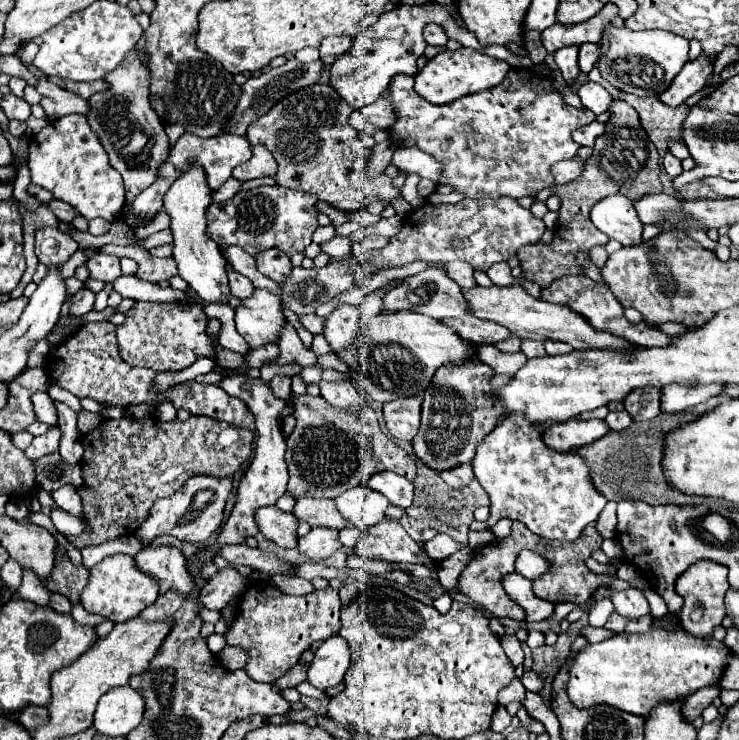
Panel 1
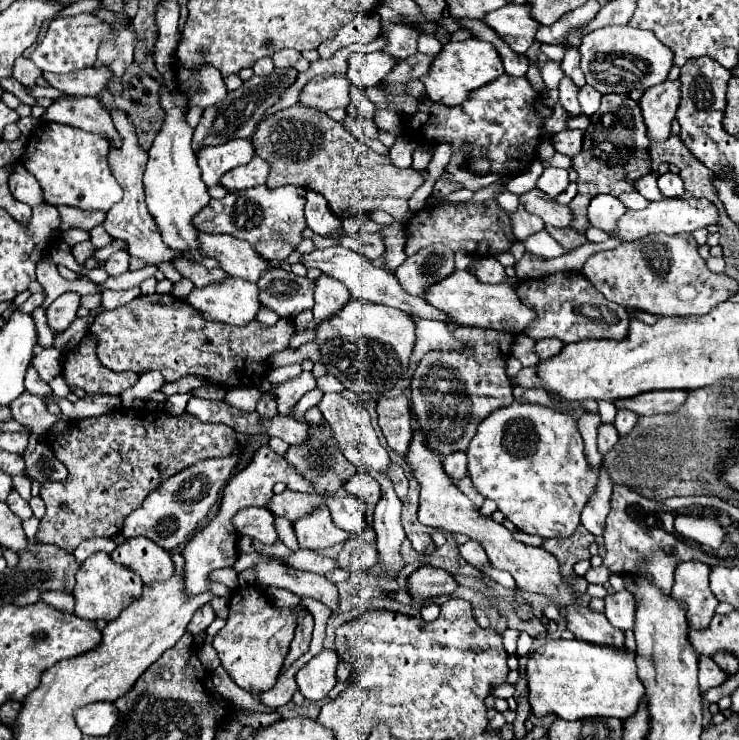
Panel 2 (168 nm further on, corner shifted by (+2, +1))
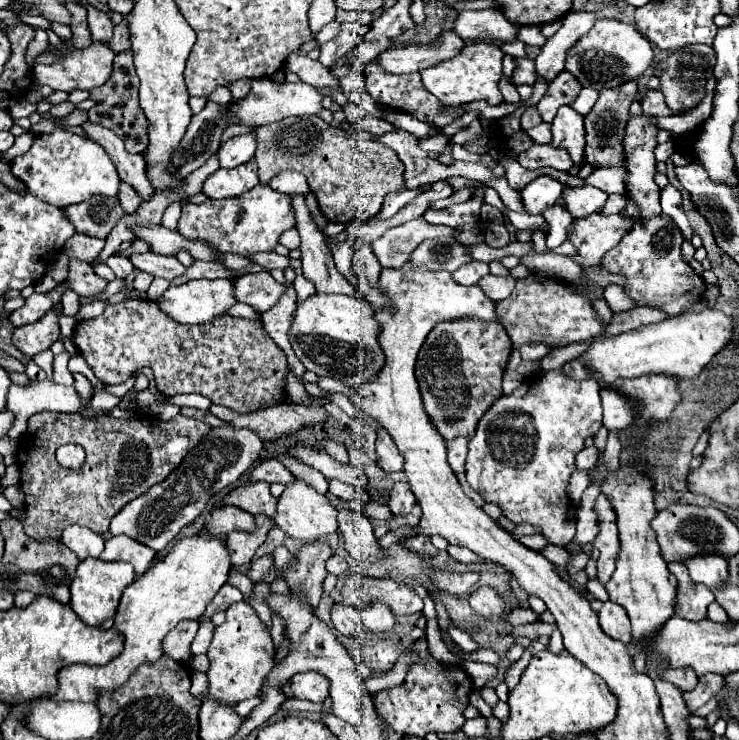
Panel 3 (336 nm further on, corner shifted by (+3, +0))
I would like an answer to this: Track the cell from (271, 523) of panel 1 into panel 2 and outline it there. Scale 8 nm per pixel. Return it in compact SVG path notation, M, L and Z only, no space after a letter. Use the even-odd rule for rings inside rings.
M245 508L233 516L233 526L239 534L245 534L263 544L277 542L273 526L273 514L267 508Z

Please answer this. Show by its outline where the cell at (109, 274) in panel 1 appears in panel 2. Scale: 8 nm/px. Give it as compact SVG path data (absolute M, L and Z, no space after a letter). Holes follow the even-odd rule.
M115 252L111 258L105 262L105 270L109 276L119 276L129 270L129 254L127 252Z

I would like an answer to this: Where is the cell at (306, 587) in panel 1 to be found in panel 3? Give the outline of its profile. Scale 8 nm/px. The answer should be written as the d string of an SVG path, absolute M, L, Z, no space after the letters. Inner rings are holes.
M252 697L252 699L248 699L248 701L240 701L238 705L234 705L234 711L236 711L238 715L242 715L242 717L248 717L250 711L252 711L254 707L258 707L260 703L262 703L260 697Z

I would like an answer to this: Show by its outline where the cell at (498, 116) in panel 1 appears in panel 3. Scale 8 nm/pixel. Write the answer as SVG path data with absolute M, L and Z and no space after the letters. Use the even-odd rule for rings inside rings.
M528 57L516 59L516 69L514 69L514 75L512 75L512 83L514 83L514 85L522 85L522 83L534 85L534 81L536 81L534 61L528 59Z

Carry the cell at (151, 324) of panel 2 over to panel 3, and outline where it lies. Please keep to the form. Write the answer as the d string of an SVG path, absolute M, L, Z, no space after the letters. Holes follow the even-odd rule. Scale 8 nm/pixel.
M126 299L116 305L108 305L100 317L78 323L74 331L74 345L102 383L118 385L124 383L140 367L150 367L156 375L156 383L162 393L198 393L208 397L212 403L220 403L236 413L250 413L268 405L276 405L284 397L286 353L266 333L260 319L250 321L222 315L210 323L183 325L168 317L156 301Z

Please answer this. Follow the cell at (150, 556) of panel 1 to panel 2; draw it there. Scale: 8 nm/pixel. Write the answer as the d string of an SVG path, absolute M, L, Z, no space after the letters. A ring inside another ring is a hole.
M145 536L129 538L111 552L113 562L133 568L145 584L167 580L173 574L173 562L169 552L151 542Z

